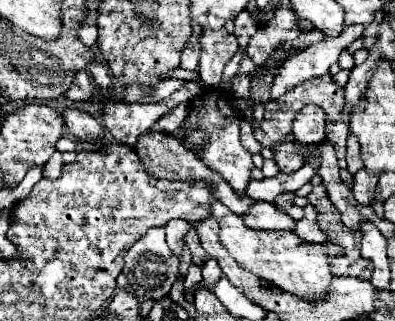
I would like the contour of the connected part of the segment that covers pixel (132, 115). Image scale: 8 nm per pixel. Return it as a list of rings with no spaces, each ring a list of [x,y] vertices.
[[[195,80],[187,84],[183,90],[179,90],[177,94],[173,94],[169,100],[163,100],[159,104],[125,104],[125,102],[107,104],[103,108],[105,126],[109,128],[111,136],[119,144],[127,144],[135,148],[135,142],[141,138],[141,134],[149,132],[151,126],[159,120],[159,116],[169,112],[169,106],[187,102],[201,88],[203,88],[203,82]]]

